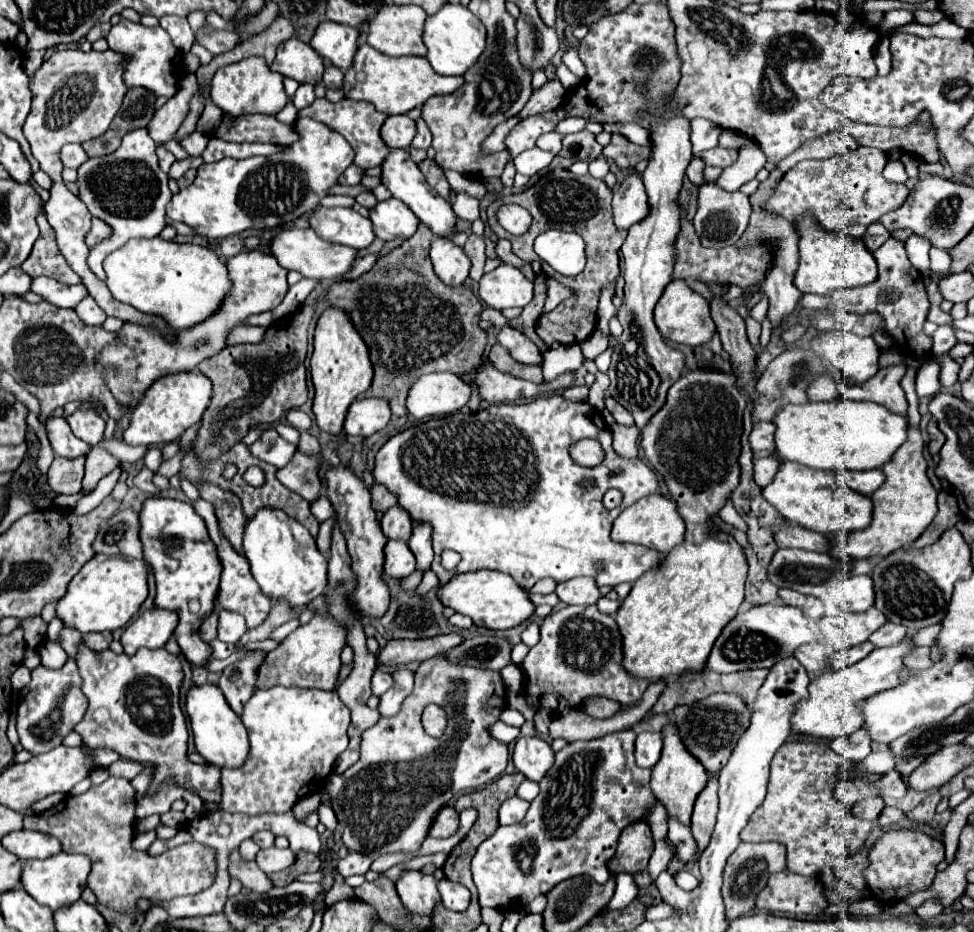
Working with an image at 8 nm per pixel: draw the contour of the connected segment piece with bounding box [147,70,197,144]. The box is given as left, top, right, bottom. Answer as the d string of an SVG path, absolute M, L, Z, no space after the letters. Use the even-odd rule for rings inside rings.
M185 70L179 82L179 94L175 94L155 112L147 128L151 138L157 143L168 142L173 139L181 122L185 120L185 112L189 110L189 102L197 90L197 78L193 72Z

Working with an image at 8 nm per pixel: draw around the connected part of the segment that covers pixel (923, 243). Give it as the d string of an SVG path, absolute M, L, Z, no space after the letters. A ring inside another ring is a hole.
M913 234L905 242L905 248L907 248L907 254L909 254L911 264L919 272L925 272L929 268L929 248L931 248L931 244L927 242L927 238L925 236L919 236L919 234Z

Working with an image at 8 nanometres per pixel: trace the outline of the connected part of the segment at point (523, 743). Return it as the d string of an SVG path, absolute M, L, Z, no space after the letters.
M539 736L519 738L513 748L513 764L515 768L529 780L539 782L553 766L555 752L553 748Z

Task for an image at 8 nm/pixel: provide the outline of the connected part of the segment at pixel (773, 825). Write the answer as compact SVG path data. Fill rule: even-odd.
M787 742L771 762L771 778L763 804L741 830L743 842L777 840L787 846L787 870L803 876L819 876L823 866L839 856L855 856L873 824L855 818L833 796L835 776L845 766L843 758L827 742Z

